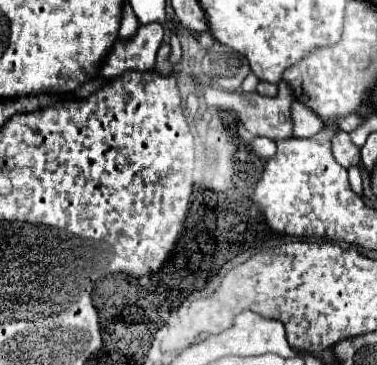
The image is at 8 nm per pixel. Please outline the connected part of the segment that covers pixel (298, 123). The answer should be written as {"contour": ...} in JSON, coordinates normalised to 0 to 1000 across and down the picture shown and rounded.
{"contour":[[[782,277],[772,288],[772,321],[782,337],[782,375],[830,375],[857,353],[851,326],[809,288],[798,288],[793,277]]]}

